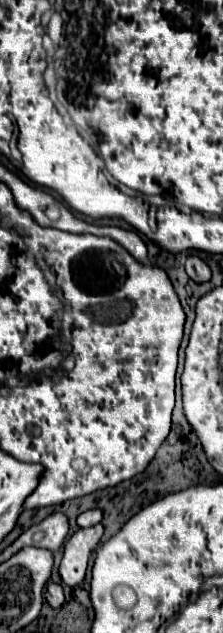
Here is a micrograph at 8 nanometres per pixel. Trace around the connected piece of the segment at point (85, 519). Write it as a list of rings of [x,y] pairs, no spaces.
[[[98,508],[88,510],[88,512],[82,512],[78,516],[78,526],[80,528],[88,528],[88,526],[94,526],[98,522],[102,522],[102,510],[98,510]]]

